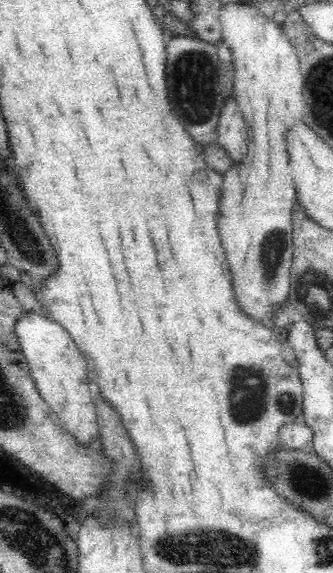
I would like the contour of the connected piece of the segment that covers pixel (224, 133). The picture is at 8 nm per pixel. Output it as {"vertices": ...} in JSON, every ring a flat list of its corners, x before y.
{"vertices":[[233,94,224,100,219,114,218,143,234,163,239,164,247,154,248,127]]}

